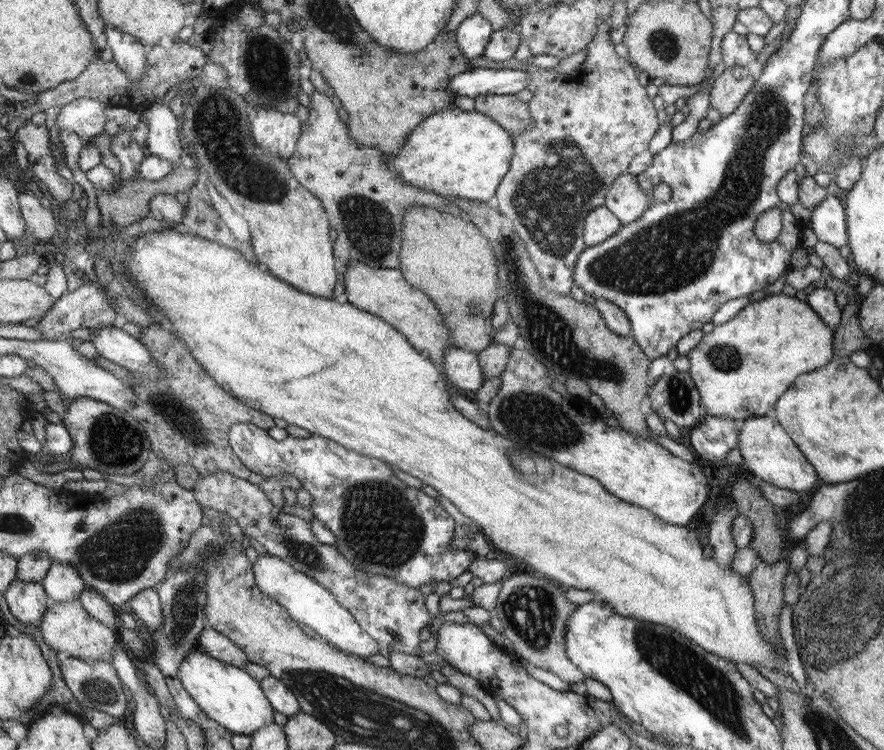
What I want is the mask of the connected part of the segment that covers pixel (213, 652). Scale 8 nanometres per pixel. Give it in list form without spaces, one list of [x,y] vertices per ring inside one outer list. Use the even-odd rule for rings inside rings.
[[[210,627],[202,629],[201,636],[197,638],[196,647],[212,658],[220,659],[222,662],[242,669],[245,667],[245,662],[249,661],[246,653],[242,652],[239,646]]]

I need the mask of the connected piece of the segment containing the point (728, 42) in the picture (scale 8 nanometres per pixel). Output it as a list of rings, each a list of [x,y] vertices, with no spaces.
[[[730,31],[721,42],[721,51],[724,66],[726,68],[734,66],[743,66],[749,68],[757,76],[761,73],[762,68],[758,63],[758,53],[752,52],[746,35],[740,35]]]

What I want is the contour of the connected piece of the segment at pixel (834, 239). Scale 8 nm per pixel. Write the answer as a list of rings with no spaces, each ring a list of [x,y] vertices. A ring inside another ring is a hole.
[[[828,194],[824,201],[812,210],[812,230],[819,241],[831,244],[836,248],[848,244],[849,236],[846,236],[846,218],[844,204],[840,197]]]

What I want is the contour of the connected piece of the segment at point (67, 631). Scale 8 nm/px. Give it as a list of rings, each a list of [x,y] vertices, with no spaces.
[[[79,599],[70,602],[55,602],[46,611],[42,622],[40,622],[40,632],[44,642],[57,652],[68,652],[70,657],[82,659],[84,662],[106,660],[112,656],[112,650],[116,649],[116,634],[108,626],[104,626],[98,619],[94,619],[84,610]]]

